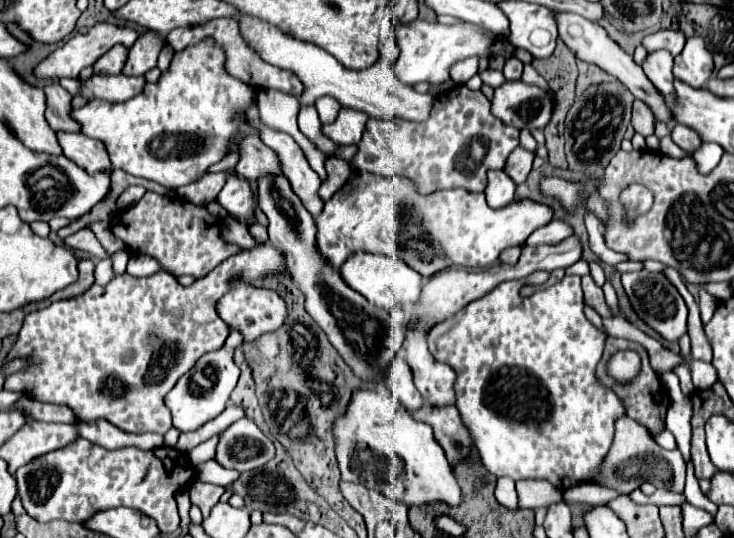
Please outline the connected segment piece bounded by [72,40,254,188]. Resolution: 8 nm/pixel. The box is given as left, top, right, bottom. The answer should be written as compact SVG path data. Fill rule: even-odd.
M204 40L204 44L188 48L188 52L176 52L170 70L162 74L158 84L146 84L140 96L134 96L124 104L88 100L82 108L72 110L72 118L82 126L82 134L104 142L114 168L120 168L132 176L154 180L168 188L180 188L184 184L196 182L206 174L206 168L210 164L216 164L226 156L228 146L240 126L240 120L236 116L240 116L250 106L252 96L254 90L248 84L226 76L224 50L216 48L212 40Z

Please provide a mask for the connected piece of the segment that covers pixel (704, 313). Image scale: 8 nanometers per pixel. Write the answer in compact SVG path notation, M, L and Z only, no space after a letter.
M700 290L698 306L700 306L700 318L702 318L704 324L712 318L712 312L716 310L716 304L718 304L718 300L714 296L710 296L706 290Z

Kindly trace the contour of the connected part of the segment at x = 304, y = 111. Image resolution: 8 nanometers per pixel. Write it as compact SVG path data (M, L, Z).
M304 106L300 108L300 114L298 114L298 128L304 136L308 136L318 148L322 148L328 156L334 154L336 150L336 144L328 138L324 138L324 134L320 132L322 124L320 124L320 118L318 118L318 112L314 106Z

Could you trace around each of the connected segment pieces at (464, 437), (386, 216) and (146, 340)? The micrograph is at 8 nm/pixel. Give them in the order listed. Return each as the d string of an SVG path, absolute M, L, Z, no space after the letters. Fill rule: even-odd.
M422 406L418 410L412 410L412 416L432 426L434 438L444 448L446 458L450 460L452 466L470 454L472 438L464 428L456 406L444 406L444 408Z
M352 172L348 186L338 190L314 220L318 224L316 248L334 268L358 250L388 256L396 252L410 268L422 276L432 276L448 266L492 266L498 262L502 250L522 246L536 228L548 224L553 218L552 208L528 198L514 200L496 212L500 214L494 216L494 232L488 232L488 226L478 226L478 222L488 222L488 204L482 192L464 192L462 188L456 188L434 192L432 196L420 196L414 192L410 180Z
M264 244L254 250L242 250L224 264L218 264L208 276L196 280L192 286L182 286L168 272L158 272L148 278L136 278L130 274L114 276L106 286L90 286L80 296L54 302L42 310L34 310L24 318L24 326L18 332L18 340L6 356L6 362L24 358L28 366L16 374L4 378L4 388L22 392L30 400L48 404L66 404L72 408L78 422L108 420L116 428L132 434L154 432L164 436L172 428L168 408L162 404L166 392L186 374L200 356L218 350L228 338L228 324L218 316L216 302L232 288L232 280L240 278L246 284L264 276L286 274L286 260L280 250Z

